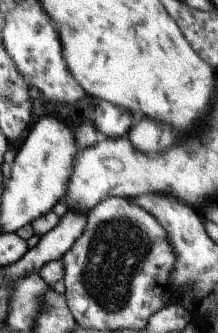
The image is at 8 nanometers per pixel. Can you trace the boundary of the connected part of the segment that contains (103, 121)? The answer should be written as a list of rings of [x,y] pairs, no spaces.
[[[102,101],[96,111],[94,111],[94,117],[92,117],[94,127],[98,129],[99,135],[106,135],[106,138],[116,139],[116,137],[122,137],[128,133],[130,125],[132,125],[132,117],[122,111],[120,107],[114,107],[106,101]]]

